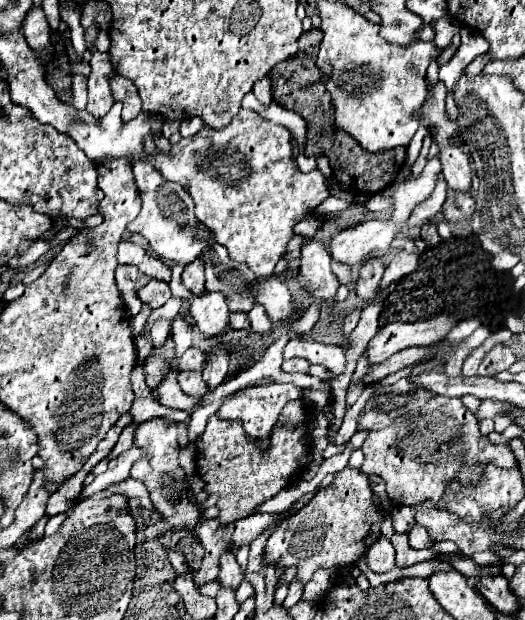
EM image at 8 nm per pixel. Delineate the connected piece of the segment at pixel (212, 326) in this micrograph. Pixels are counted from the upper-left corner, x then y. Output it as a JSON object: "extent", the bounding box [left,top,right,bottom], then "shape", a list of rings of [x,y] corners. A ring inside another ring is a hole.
{"extent":[169,263,230,336],"shape":[[[176,263],[171,268],[172,278],[169,287],[172,295],[185,298],[189,302],[190,316],[206,336],[218,336],[226,330],[230,318],[226,298],[220,292],[210,292],[204,296],[193,295],[181,283],[181,274],[185,266],[184,263]]]}

